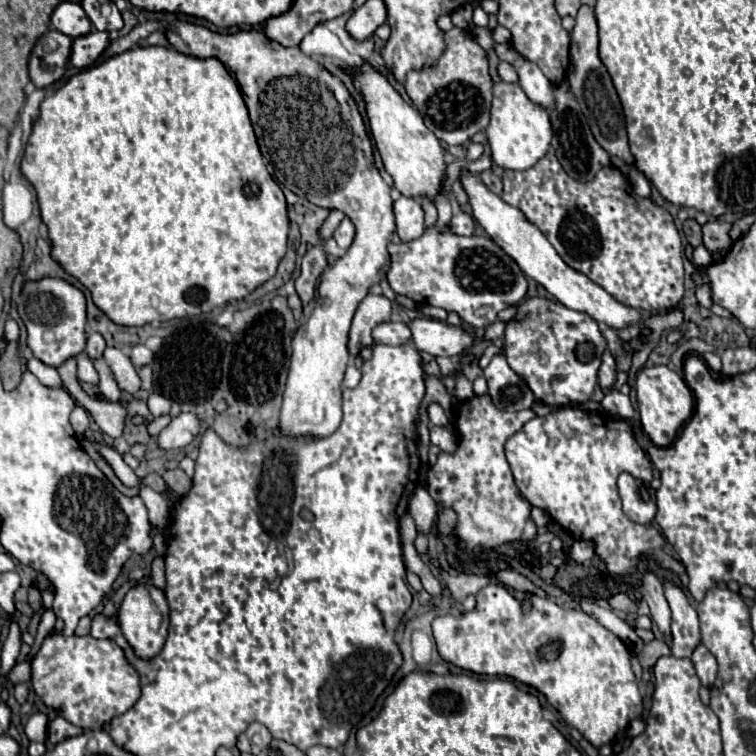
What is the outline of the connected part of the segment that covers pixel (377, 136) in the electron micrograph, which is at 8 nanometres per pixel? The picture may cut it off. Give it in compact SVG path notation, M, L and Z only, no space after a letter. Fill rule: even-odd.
M362 61L358 69L344 69L344 73L352 77L352 85L364 101L370 133L374 137L386 173L394 179L394 187L408 197L434 195L446 169L444 149L440 147L436 135L424 125L420 113L412 105L408 105L402 95L390 85L386 75L376 71L368 61Z

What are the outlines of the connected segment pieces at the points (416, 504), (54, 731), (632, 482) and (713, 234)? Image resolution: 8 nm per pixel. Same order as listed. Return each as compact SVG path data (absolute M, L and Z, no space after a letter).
M418 487L410 499L408 513L416 521L416 529L422 535L430 533L430 527L434 523L434 517L438 515L438 503L430 497L430 493L422 487Z
M54 717L48 723L48 741L54 743L54 745L60 743L60 741L64 741L64 739L68 739L68 737L80 735L80 733L82 733L82 729L76 727L76 725L72 725L72 723L68 723L64 717Z
M630 473L618 477L618 491L624 515L634 523L650 523L656 515L656 491L650 483L634 479Z
M708 221L702 227L702 245L708 251L722 249L726 253L728 247L732 245L732 239L728 237L728 229L730 229L730 223L724 223L724 221Z

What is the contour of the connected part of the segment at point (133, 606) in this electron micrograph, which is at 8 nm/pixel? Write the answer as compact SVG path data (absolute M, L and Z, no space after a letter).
M142 577L124 597L120 609L118 609L118 623L122 627L124 637L128 643L134 647L136 655L142 659L150 659L160 653L164 639L168 635L168 625L170 625L170 607L164 589L158 589L152 585L150 577Z

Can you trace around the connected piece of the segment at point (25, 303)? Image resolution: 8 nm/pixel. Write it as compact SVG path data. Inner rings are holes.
M56 277L24 281L20 291L20 317L28 331L28 347L36 359L50 367L62 365L68 357L84 351L86 345L86 297L84 293Z

